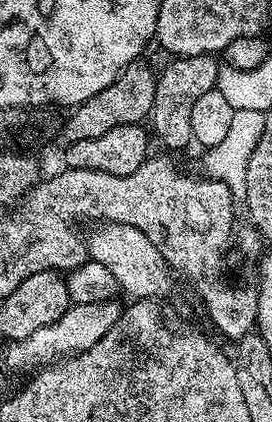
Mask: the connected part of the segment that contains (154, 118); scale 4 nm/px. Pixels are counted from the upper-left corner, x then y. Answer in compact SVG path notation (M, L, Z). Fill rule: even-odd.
M201 54L187 58L175 57L167 61L156 74L156 96L152 100L149 129L153 137L162 146L170 150L182 150L194 142L192 136L192 108L204 92L215 89L218 84L218 68L220 62L215 55ZM158 137L158 138L157 138Z

